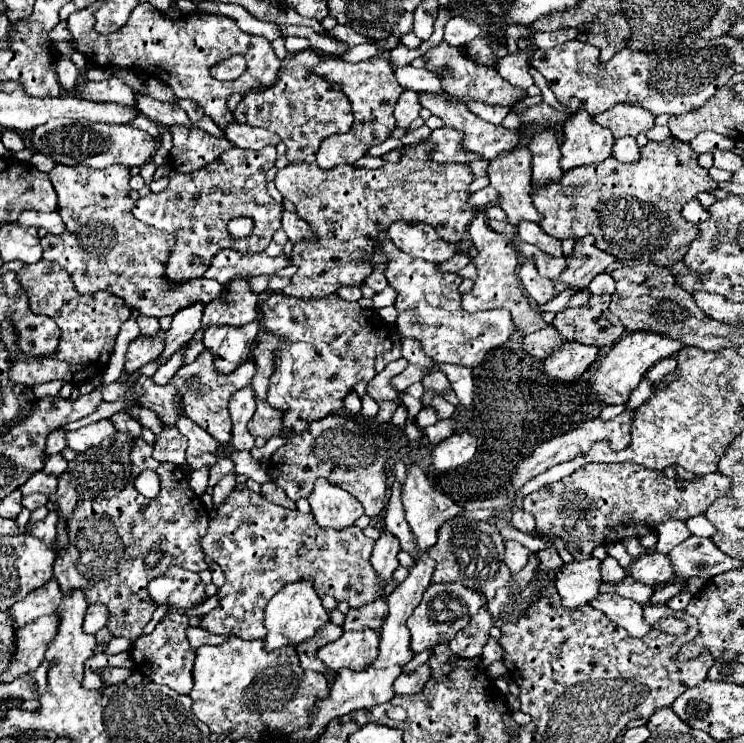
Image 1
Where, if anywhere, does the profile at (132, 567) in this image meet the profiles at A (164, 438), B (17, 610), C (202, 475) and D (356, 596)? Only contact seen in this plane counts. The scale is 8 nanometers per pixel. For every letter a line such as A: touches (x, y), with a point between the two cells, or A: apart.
A: touches (155, 458)
B: touches (58, 584)
C: touches (190, 486)
D: touches (203, 536)

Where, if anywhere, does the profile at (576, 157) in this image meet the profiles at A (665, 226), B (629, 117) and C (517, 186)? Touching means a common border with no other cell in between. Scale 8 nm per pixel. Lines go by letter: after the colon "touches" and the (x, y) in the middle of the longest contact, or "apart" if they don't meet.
A: touches (587, 165)
B: touches (603, 127)
C: apart

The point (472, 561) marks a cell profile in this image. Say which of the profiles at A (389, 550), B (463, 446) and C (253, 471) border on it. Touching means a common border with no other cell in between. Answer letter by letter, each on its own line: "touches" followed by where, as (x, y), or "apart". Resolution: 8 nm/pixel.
A: apart
B: apart
C: apart

